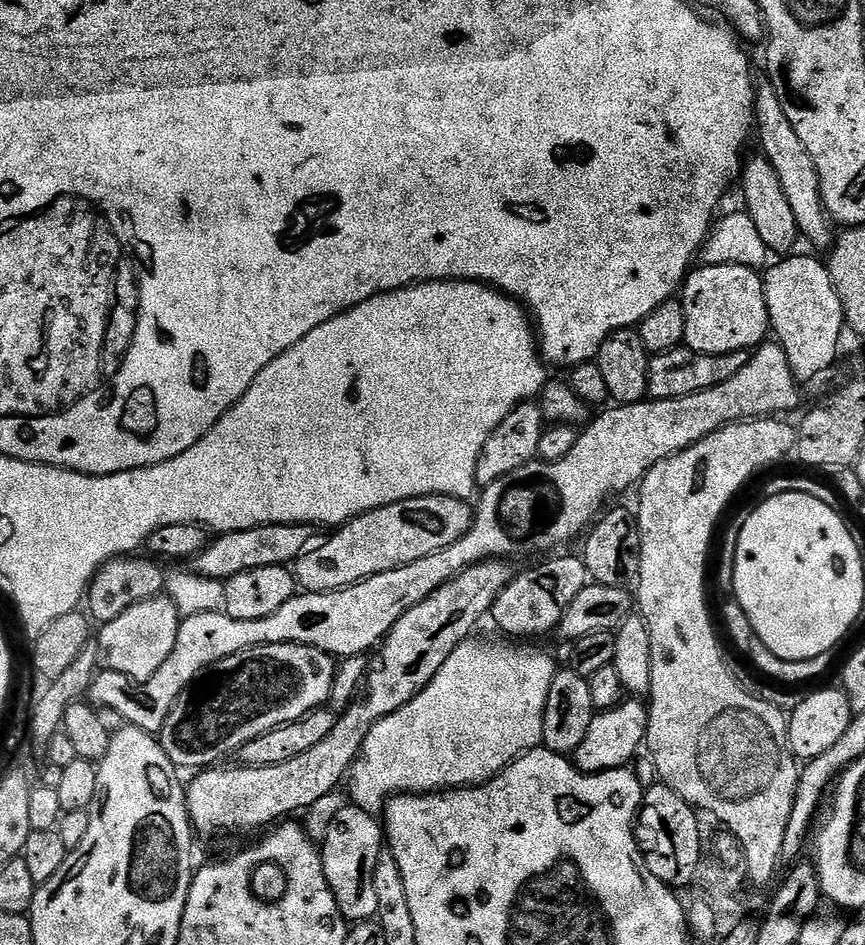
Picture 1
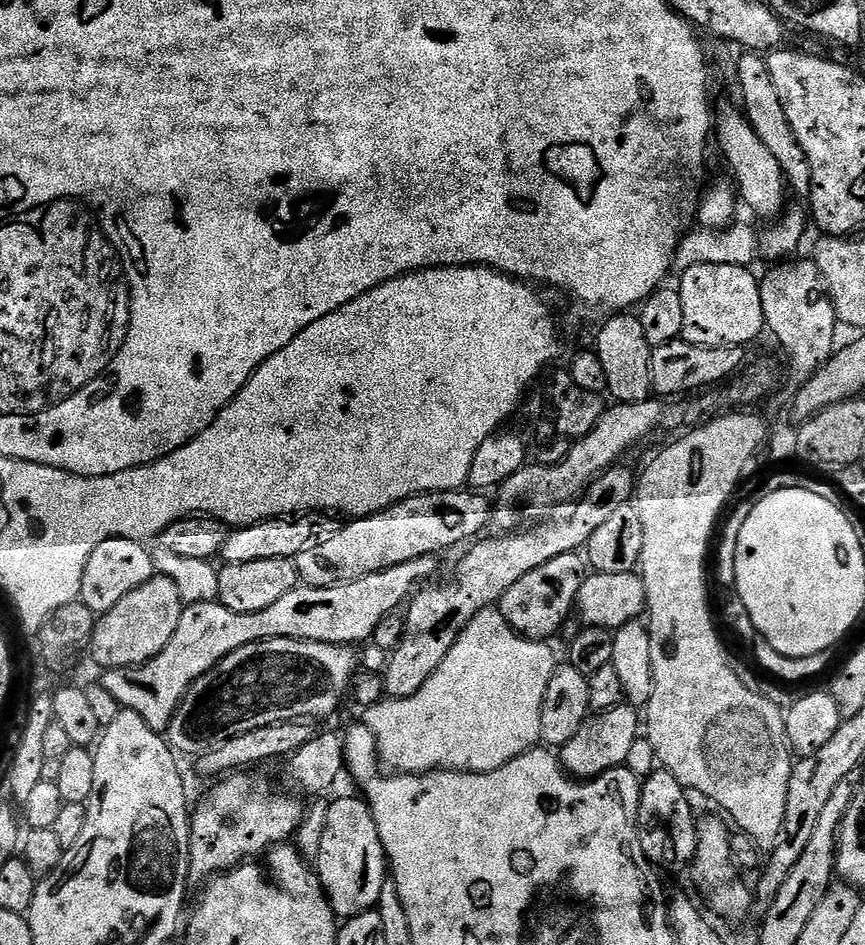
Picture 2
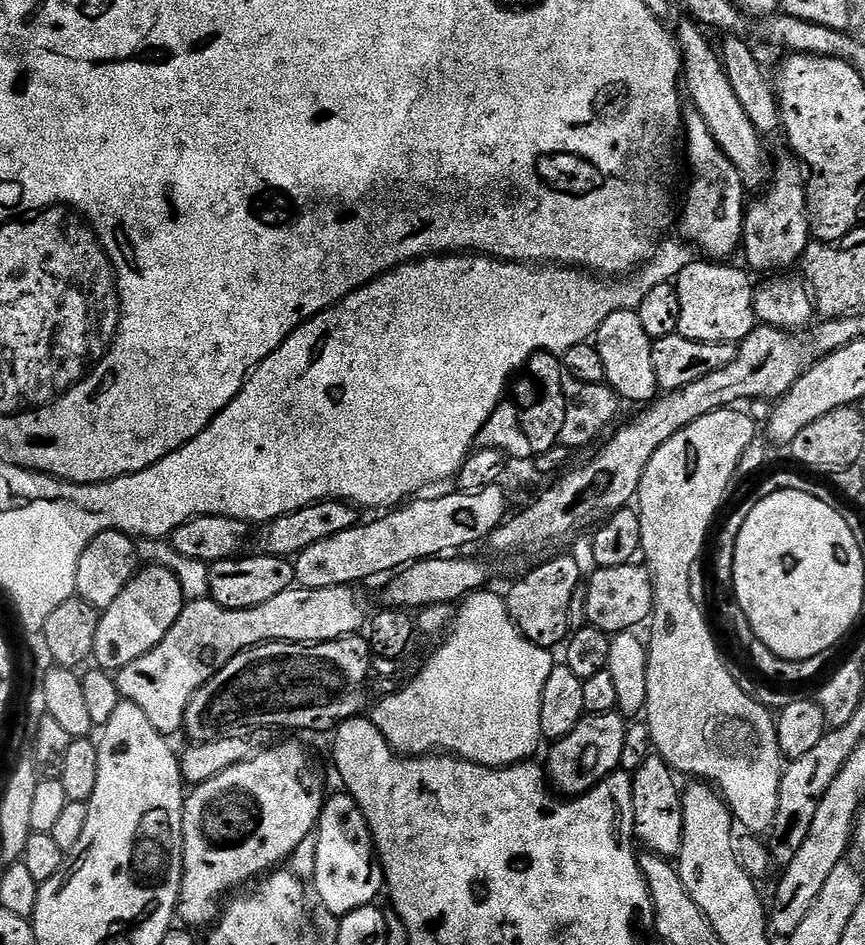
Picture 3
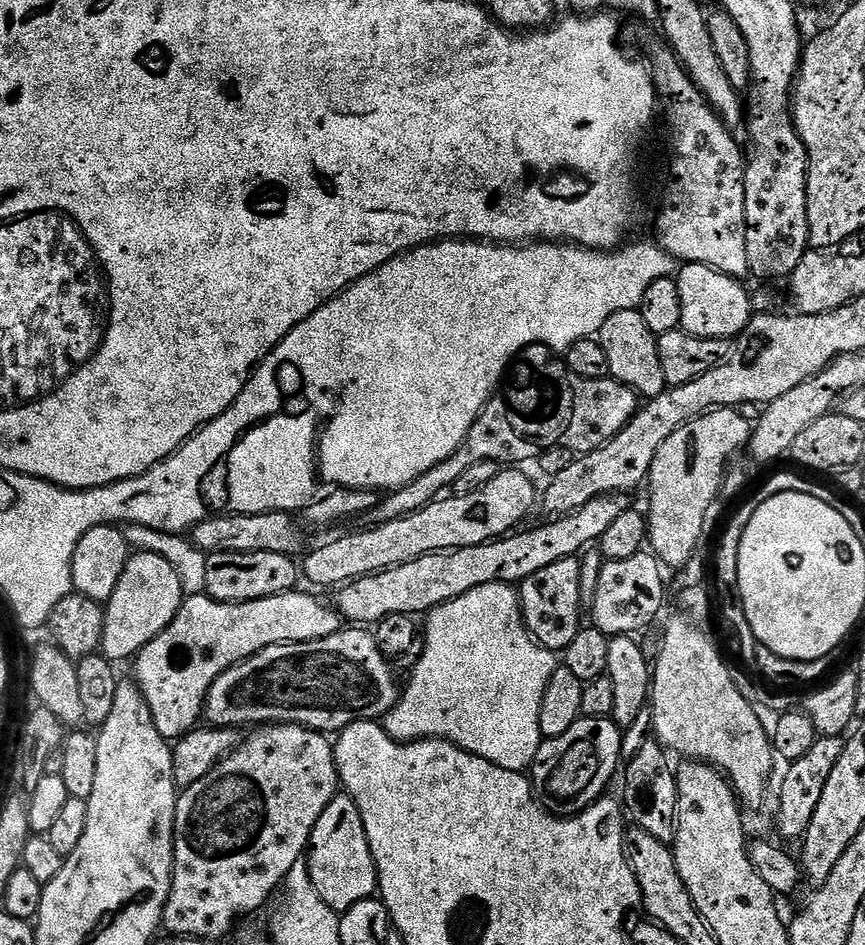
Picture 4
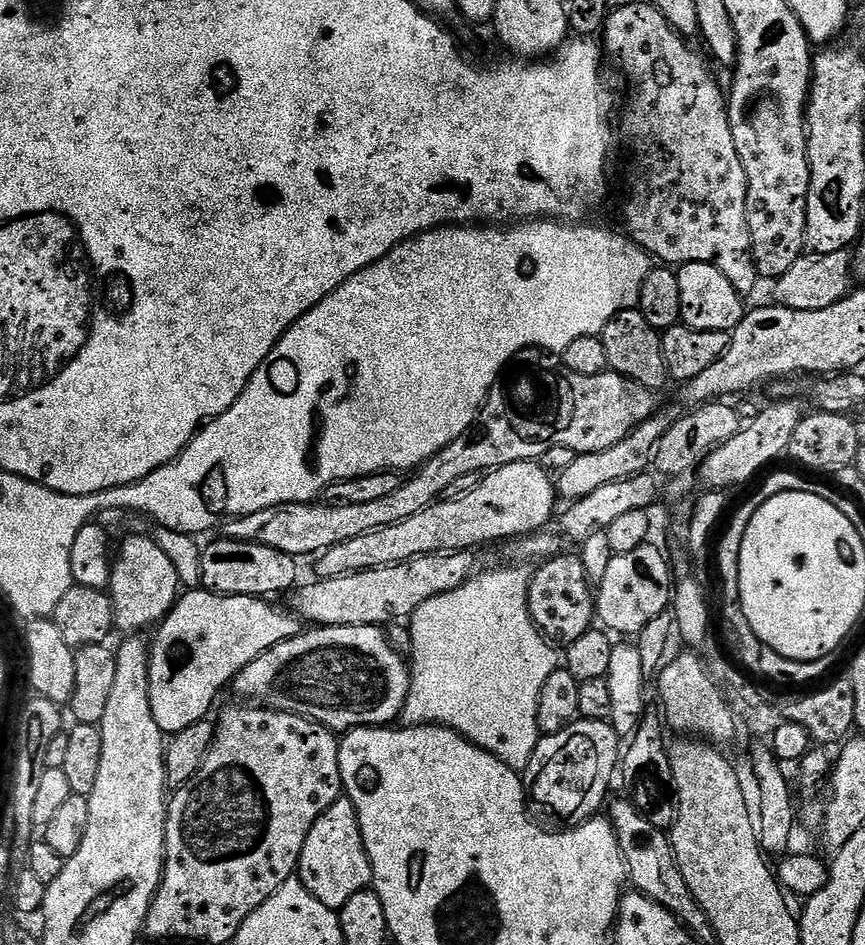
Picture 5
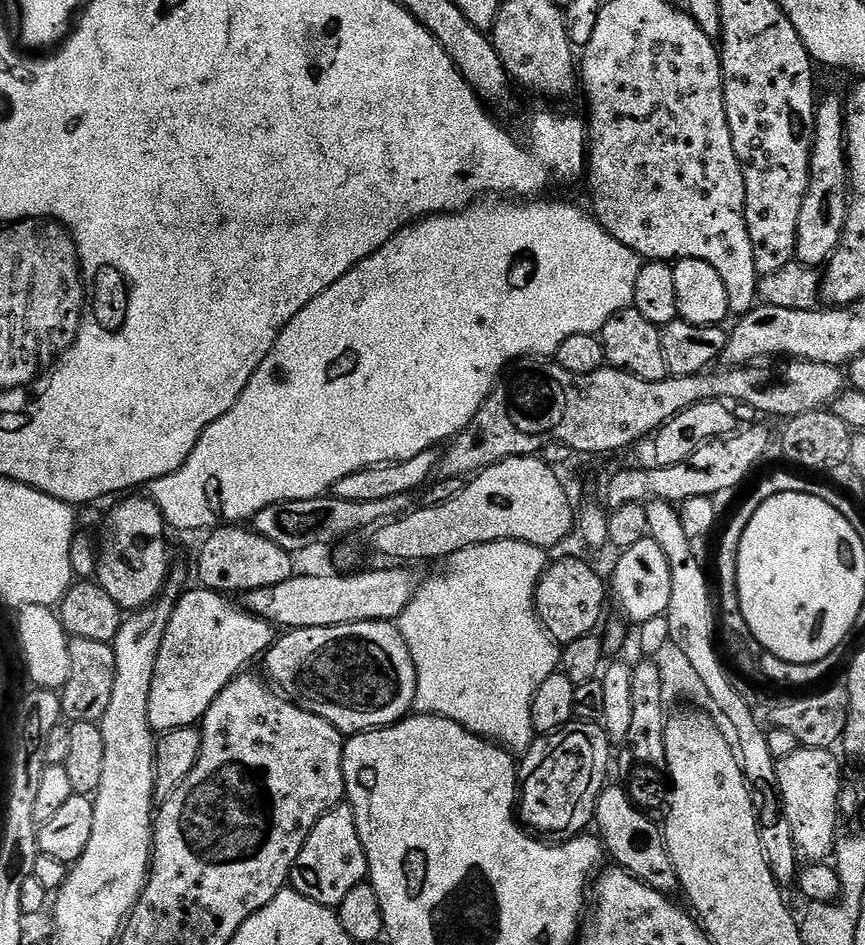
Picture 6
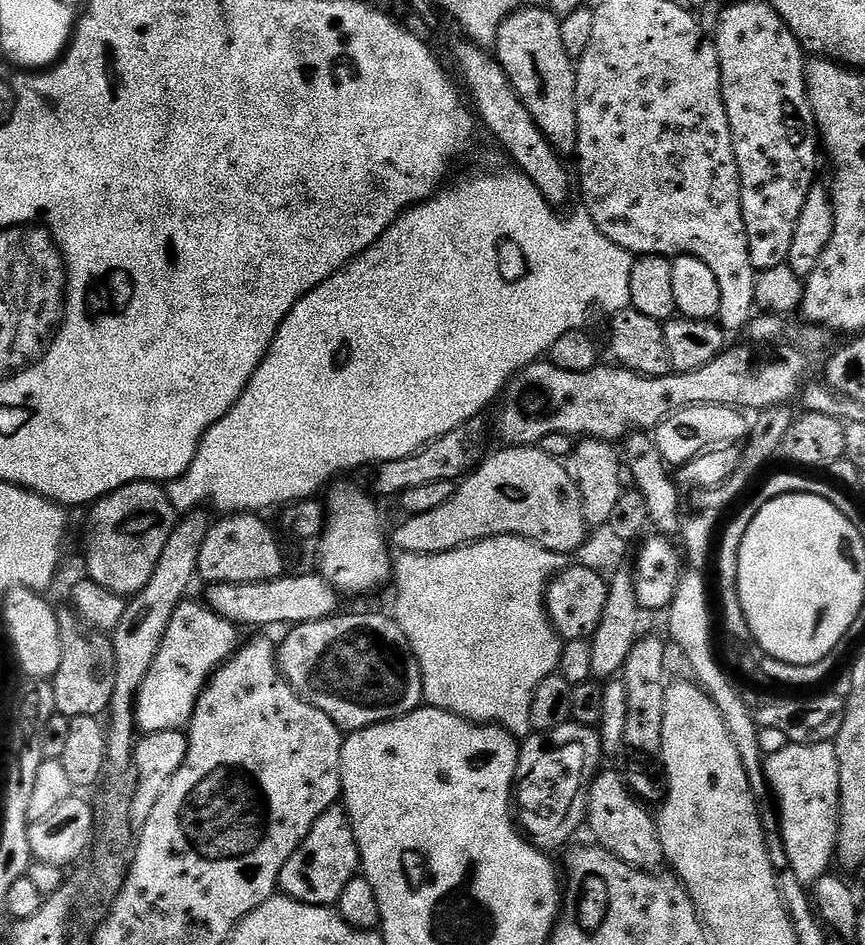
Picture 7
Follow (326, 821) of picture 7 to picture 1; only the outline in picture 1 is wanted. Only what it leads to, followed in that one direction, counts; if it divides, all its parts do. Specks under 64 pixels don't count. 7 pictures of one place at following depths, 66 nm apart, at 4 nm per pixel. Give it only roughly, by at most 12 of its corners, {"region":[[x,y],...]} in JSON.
{"region":[[340,808],[322,841],[326,882],[349,922],[376,916],[381,821]]}

